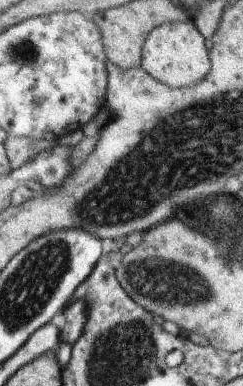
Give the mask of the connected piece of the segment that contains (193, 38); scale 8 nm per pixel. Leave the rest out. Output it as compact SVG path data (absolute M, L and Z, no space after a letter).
M192 21L169 22L155 28L147 36L142 52L140 67L152 76L153 80L169 88L193 88L209 74L211 68L205 38Z

